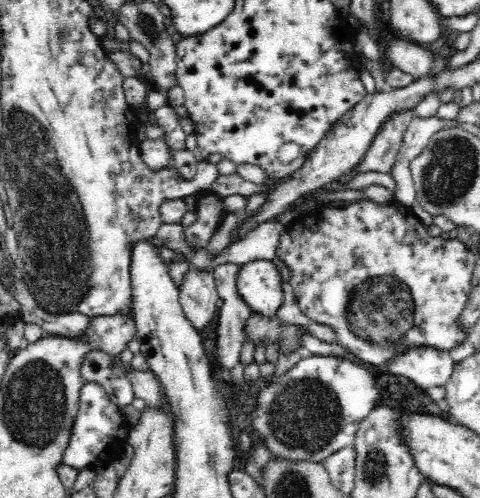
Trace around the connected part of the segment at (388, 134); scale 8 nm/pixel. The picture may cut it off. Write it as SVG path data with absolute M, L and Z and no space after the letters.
M412 108L394 110L380 124L374 140L370 142L362 156L362 160L352 166L354 172L384 172L389 173L394 166L394 158L402 146L402 140L410 123L414 120L415 114Z

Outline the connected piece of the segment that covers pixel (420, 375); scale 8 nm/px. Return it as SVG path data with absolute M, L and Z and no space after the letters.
M416 347L396 356L385 370L406 376L424 390L445 387L456 364L449 351Z

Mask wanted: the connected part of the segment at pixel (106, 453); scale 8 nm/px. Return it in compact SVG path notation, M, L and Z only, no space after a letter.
M87 381L79 396L79 411L74 422L72 437L62 463L76 471L91 469L93 464L105 460L111 462L129 435L130 424L122 416L120 406L110 400L104 387Z

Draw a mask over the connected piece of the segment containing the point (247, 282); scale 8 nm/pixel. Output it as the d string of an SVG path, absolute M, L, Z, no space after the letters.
M252 260L241 265L238 292L254 313L274 317L284 300L282 275L273 260Z

